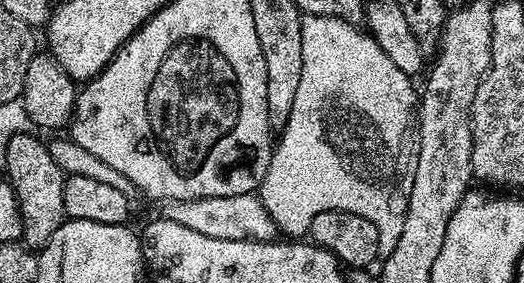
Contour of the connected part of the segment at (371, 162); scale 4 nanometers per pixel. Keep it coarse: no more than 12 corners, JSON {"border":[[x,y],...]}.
{"border":[[302,20],[292,116],[260,187],[291,239],[356,212],[386,259],[419,91],[369,33]]}

